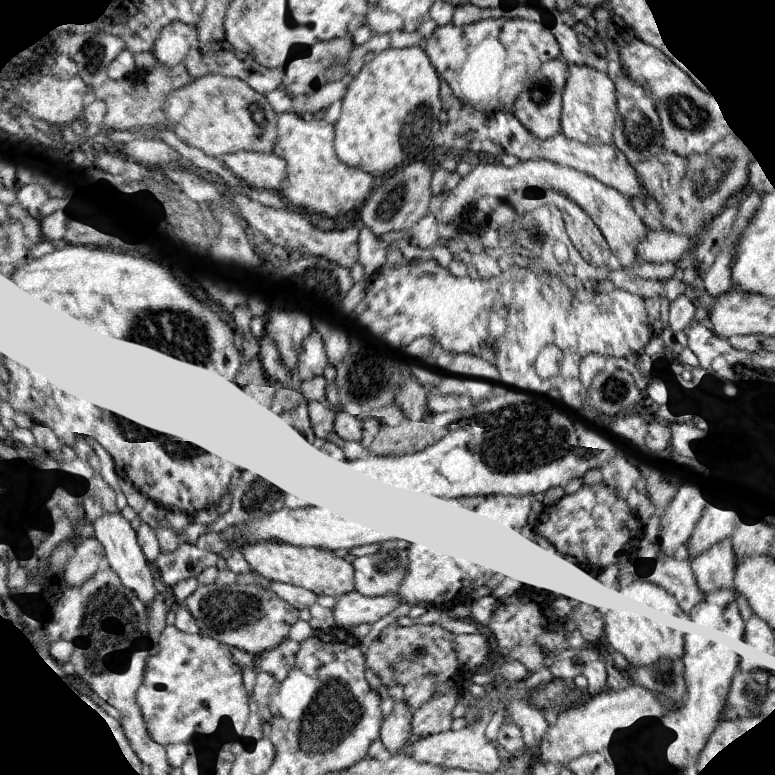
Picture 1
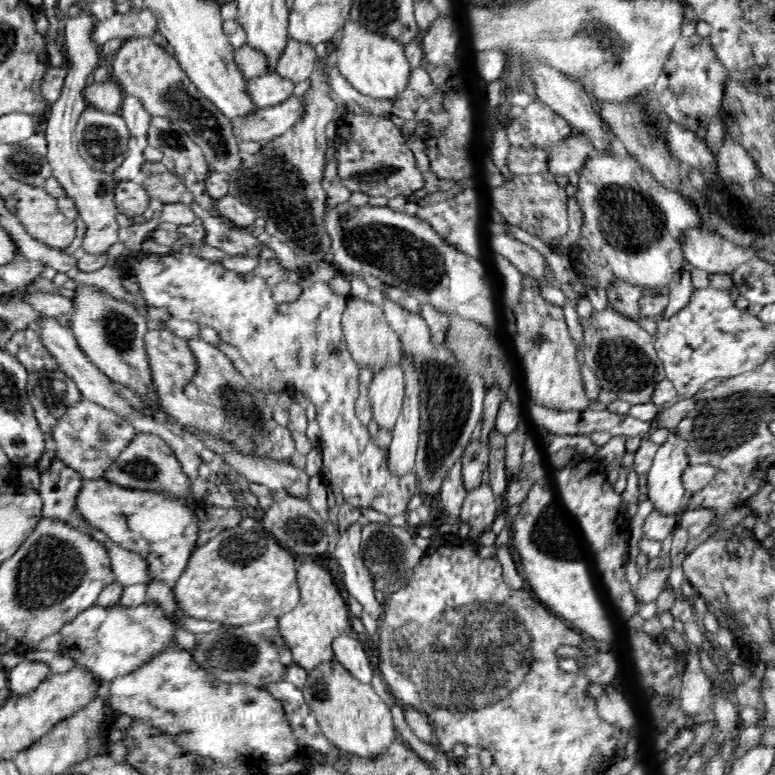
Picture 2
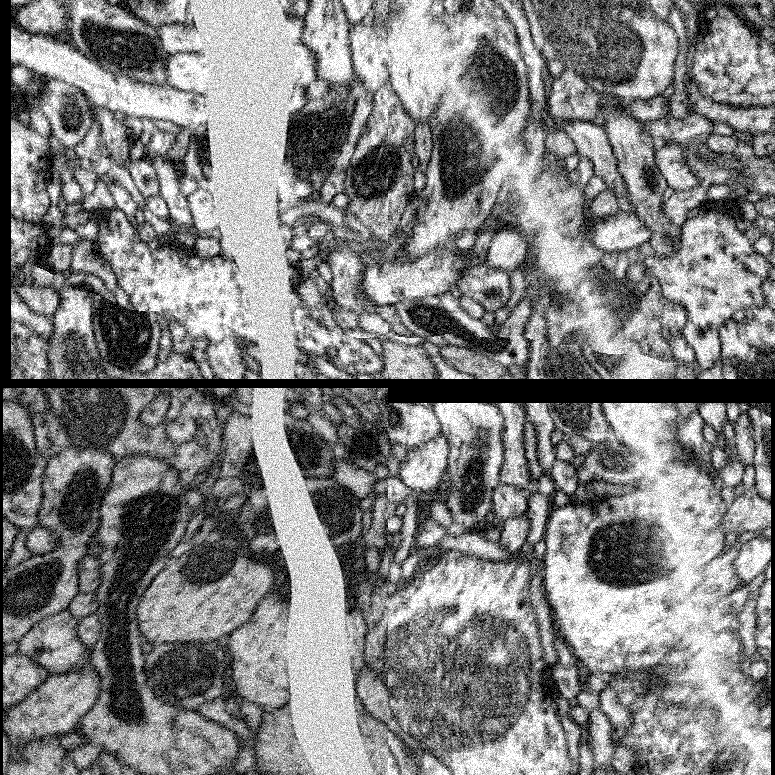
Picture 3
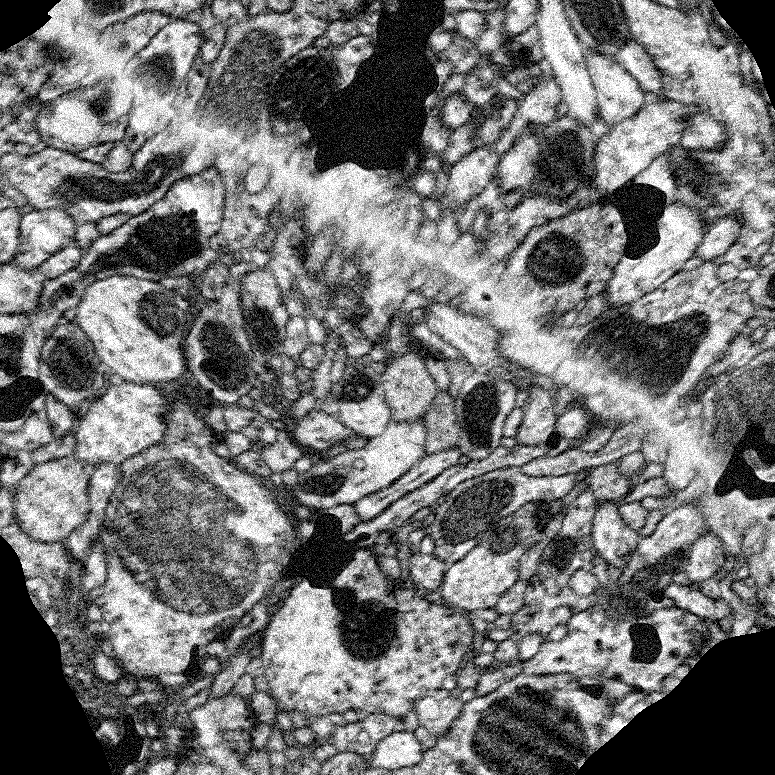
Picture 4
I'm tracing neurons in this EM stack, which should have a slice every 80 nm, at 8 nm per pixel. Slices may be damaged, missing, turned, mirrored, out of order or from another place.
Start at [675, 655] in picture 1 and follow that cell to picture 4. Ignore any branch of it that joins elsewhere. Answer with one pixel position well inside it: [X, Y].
[666, 242]

